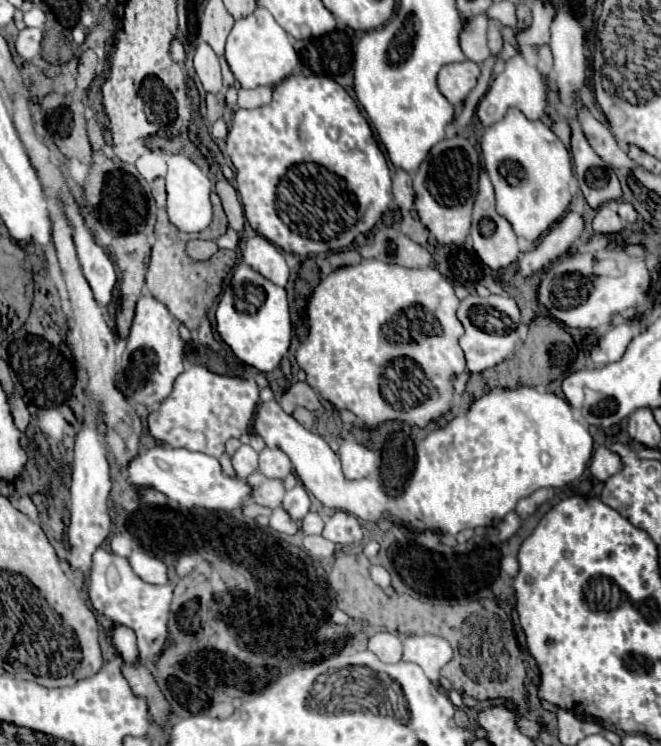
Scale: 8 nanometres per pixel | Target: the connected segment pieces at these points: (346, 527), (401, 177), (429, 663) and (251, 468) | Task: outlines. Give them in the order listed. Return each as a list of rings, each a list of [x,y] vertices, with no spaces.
[[[335,512],[327,518],[321,536],[333,544],[357,544],[361,542],[361,524],[347,512]]]
[[[403,170],[395,172],[395,176],[393,176],[393,198],[401,210],[413,208],[415,192],[413,192],[413,184],[411,184],[411,174],[407,174]]]
[[[407,636],[403,660],[417,664],[431,682],[439,682],[439,670],[453,658],[449,642],[437,636]]]
[[[243,444],[231,458],[233,462],[233,468],[235,468],[235,474],[237,478],[247,478],[249,474],[253,474],[257,470],[257,452],[249,446],[249,444]]]

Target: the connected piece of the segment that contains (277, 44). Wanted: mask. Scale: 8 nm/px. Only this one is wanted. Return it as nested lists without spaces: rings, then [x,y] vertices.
[[[259,6],[251,16],[235,22],[231,34],[227,36],[225,60],[241,88],[259,88],[275,86],[283,78],[287,78],[297,66],[299,56],[291,46],[287,32],[275,22],[275,18],[265,8]]]

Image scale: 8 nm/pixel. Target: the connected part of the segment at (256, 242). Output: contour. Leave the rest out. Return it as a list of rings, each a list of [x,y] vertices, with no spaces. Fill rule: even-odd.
[[[253,236],[243,246],[243,262],[251,266],[255,272],[263,274],[267,280],[275,282],[277,286],[285,286],[289,280],[289,266],[283,258],[283,252],[273,246],[263,236]]]

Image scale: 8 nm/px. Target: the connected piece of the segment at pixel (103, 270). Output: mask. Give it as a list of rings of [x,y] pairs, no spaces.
[[[73,196],[65,198],[65,216],[75,226],[73,240],[75,240],[77,256],[79,256],[83,274],[85,274],[85,278],[87,278],[93,294],[95,294],[95,300],[99,304],[107,306],[109,300],[111,300],[111,290],[113,290],[113,286],[117,282],[113,262],[103,252],[103,248],[95,244],[93,234],[85,226],[85,222],[83,222],[83,218],[79,214],[79,206],[75,204]]]

